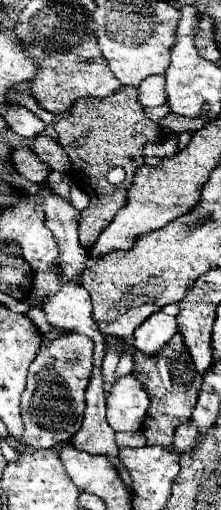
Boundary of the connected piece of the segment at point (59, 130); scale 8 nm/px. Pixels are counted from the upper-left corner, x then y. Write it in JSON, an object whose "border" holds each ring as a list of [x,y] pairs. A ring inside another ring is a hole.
{"border":[[[124,87],[120,93],[114,93],[106,99],[78,99],[70,113],[54,123],[58,143],[70,157],[70,179],[80,185],[80,189],[90,197],[90,205],[80,213],[78,237],[84,249],[90,249],[98,239],[98,233],[110,225],[112,217],[126,205],[128,187],[140,165],[144,165],[142,149],[150,141],[162,137],[160,127],[144,115],[144,109],[138,105],[138,93],[134,87]],[[122,167],[126,179],[120,185],[108,183],[106,175],[110,169]]]}

